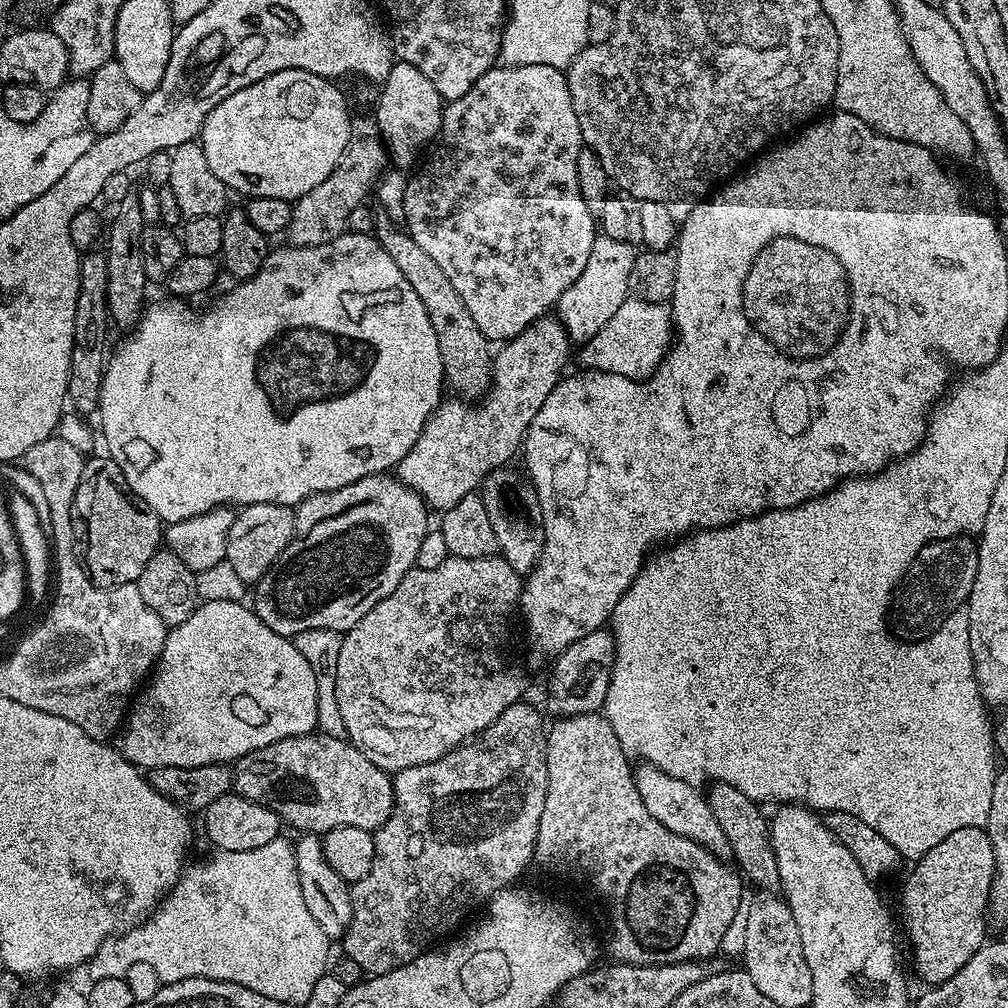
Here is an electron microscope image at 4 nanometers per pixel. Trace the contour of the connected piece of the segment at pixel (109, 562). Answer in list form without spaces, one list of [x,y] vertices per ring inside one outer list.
[[[111,458],[103,459],[89,459],[86,464],[89,473],[96,472],[96,481],[92,484],[92,501],[88,504],[88,549],[85,552],[83,549],[82,560],[93,584],[100,588],[113,588],[135,584],[142,570],[146,570],[146,562],[150,562],[162,544],[162,521],[150,506],[146,506],[146,502],[142,502],[142,498],[138,498],[138,494],[134,494],[134,490],[130,490],[118,465]]]

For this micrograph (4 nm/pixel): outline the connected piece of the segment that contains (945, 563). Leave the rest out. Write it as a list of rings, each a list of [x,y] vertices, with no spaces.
[[[965,534],[963,536],[952,536],[949,540],[934,540],[931,544],[927,544],[921,552],[918,553],[916,559],[912,561],[912,564],[908,568],[908,571],[903,580],[900,581],[895,593],[894,603],[890,608],[890,620],[896,623],[896,628],[901,632],[901,637],[904,638],[923,638],[932,635],[933,632],[938,632],[942,625],[949,623],[953,618],[952,615],[956,612],[956,607],[963,605],[967,601],[970,590],[974,586],[974,574],[978,574],[978,544],[971,535]]]

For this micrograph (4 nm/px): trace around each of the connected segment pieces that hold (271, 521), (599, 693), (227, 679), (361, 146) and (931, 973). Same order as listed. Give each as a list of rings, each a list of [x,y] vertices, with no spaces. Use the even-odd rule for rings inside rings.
[[[246,504],[236,512],[230,538],[226,538],[225,560],[234,566],[246,586],[254,586],[274,566],[296,533],[296,513],[286,504]]]
[[[607,627],[578,638],[566,650],[555,657],[552,681],[548,684],[548,704],[557,717],[577,716],[600,712],[606,702],[606,690],[610,690],[610,674],[614,666],[616,643]]]
[[[206,600],[197,606],[194,614],[190,614],[190,618],[186,618],[186,622],[168,628],[168,637],[164,640],[160,659],[156,661],[150,673],[150,679],[139,689],[138,695],[131,701],[130,707],[127,709],[126,719],[123,721],[122,731],[118,736],[118,741],[120,740],[118,750],[131,764],[141,770],[165,768],[166,766],[197,768],[207,764],[235,762],[262,746],[282,742],[282,738],[306,736],[315,733],[317,728],[318,682],[310,662],[306,662],[306,658],[302,658],[302,654],[298,654],[295,643],[287,636],[274,634],[274,630],[270,630],[270,626],[266,626],[266,622],[259,620],[255,611],[247,603]]]
[[[353,139],[330,178],[326,178],[326,182],[318,182],[314,190],[302,194],[300,199],[292,204],[292,221],[286,233],[289,245],[298,248],[322,246],[344,235],[350,210],[369,199],[368,194],[370,196],[378,177],[385,171],[386,148],[379,139],[376,140]]]
[[[963,828],[954,830],[934,850],[911,865],[912,873],[904,884],[904,924],[908,927],[908,940],[912,943],[912,956],[916,959],[916,972],[925,980],[925,985],[941,984],[970,958],[978,949],[986,943],[984,936],[984,916],[989,915],[988,899],[990,898],[990,886],[994,882],[996,873],[996,859],[994,858],[994,846],[990,846],[990,838],[987,831],[982,828]]]

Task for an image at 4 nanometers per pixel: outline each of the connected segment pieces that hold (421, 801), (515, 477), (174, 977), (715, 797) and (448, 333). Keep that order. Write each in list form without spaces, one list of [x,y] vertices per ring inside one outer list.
[[[521,702],[511,704],[478,738],[473,738],[448,752],[434,762],[426,762],[422,766],[410,766],[392,776],[392,790],[394,792],[394,806],[390,818],[382,827],[375,829],[376,845],[374,846],[374,866],[370,866],[370,874],[366,878],[355,881],[352,890],[352,917],[350,926],[342,937],[344,943],[343,955],[358,962],[364,974],[379,974],[389,972],[398,966],[406,966],[414,958],[429,951],[437,943],[439,936],[444,936],[471,908],[487,905],[496,893],[503,888],[515,885],[516,880],[533,863],[536,855],[536,839],[538,838],[538,822],[542,822],[542,806],[546,806],[546,758],[544,746],[546,743],[546,720],[540,717],[540,712],[532,704]]]
[[[515,467],[496,468],[486,477],[482,495],[486,514],[490,514],[490,526],[494,526],[494,538],[498,538],[498,552],[514,570],[521,574],[532,571],[538,562],[544,545],[544,523],[542,510],[531,483],[515,472]]]
[[[277,838],[274,842],[266,842],[266,846],[258,846],[258,850],[246,850],[245,852],[221,852],[213,851],[209,860],[200,860],[197,864],[189,863],[184,871],[180,873],[180,881],[173,886],[171,892],[160,901],[158,907],[152,915],[147,917],[139,926],[133,926],[126,932],[121,932],[118,936],[109,938],[86,965],[86,971],[92,980],[102,978],[125,977],[132,963],[146,962],[151,965],[158,978],[164,984],[173,984],[186,978],[201,976],[207,980],[221,980],[230,982],[238,986],[246,986],[266,998],[274,998],[278,1002],[286,1002],[289,1006],[296,1006],[296,980],[315,980],[326,975],[330,968],[330,955],[328,956],[328,944],[330,938],[314,922],[314,917],[310,914],[310,909],[306,906],[306,901],[302,899],[302,886],[298,886],[298,866],[294,866],[294,844],[290,839]]]
[[[713,783],[709,788],[712,789],[707,789],[706,799],[710,810],[714,812],[718,826],[722,826],[722,834],[726,834],[731,859],[738,865],[739,871],[746,877],[749,885],[757,884],[755,886],[757,889],[776,892],[780,888],[780,875],[778,858],[774,858],[772,849],[769,817],[760,813],[763,812],[761,805],[746,798],[742,790],[734,790],[734,786]]]
[[[383,214],[376,216],[374,229],[376,241],[390,254],[394,266],[402,273],[402,278],[410,282],[414,294],[426,306],[426,314],[430,318],[430,326],[434,326],[434,335],[438,338],[438,354],[442,354],[442,370],[444,379],[449,389],[453,388],[457,397],[468,402],[476,402],[492,386],[492,362],[494,359],[493,345],[478,330],[478,326],[471,316],[470,310],[466,310],[462,298],[446,278],[446,274],[434,263],[434,258],[414,242],[414,238],[403,227],[397,226],[389,216]]]

